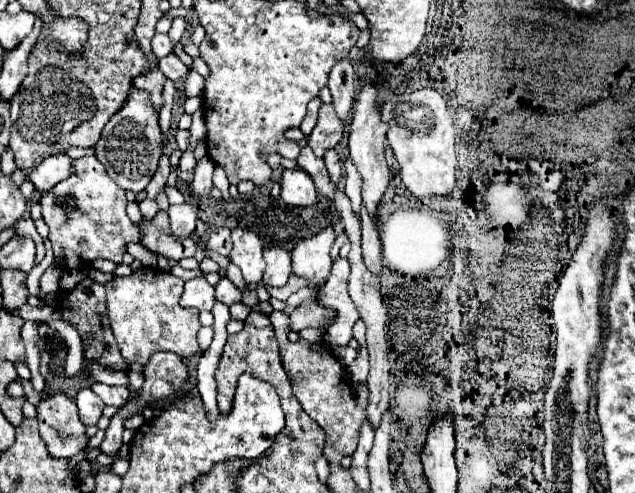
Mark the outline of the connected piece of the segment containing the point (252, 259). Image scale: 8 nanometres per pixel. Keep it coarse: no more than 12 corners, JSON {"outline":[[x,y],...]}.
{"outline":[[231,230],[231,262],[247,284],[261,282],[265,262],[259,236]]}

